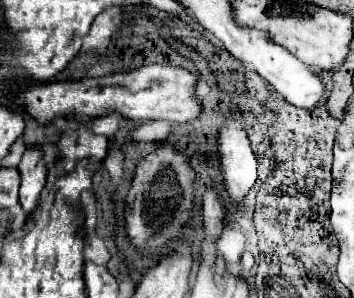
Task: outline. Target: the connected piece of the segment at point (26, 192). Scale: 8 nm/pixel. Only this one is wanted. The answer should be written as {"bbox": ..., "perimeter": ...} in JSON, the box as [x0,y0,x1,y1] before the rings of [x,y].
{"bbox":[19,149,47,217],"perimeter":[[[27,149],[23,153],[23,159],[19,163],[19,173],[21,173],[21,207],[25,211],[25,217],[29,217],[37,203],[39,203],[39,195],[45,187],[45,179],[47,179],[47,169],[43,165],[43,151],[39,149]]]}

